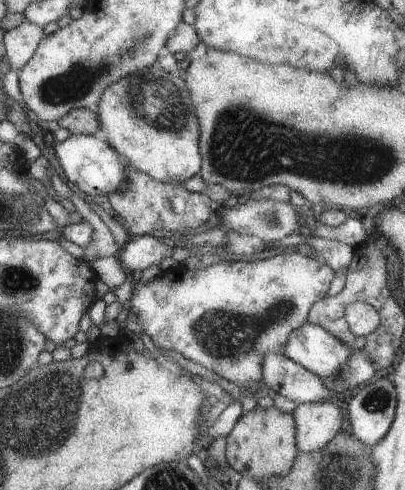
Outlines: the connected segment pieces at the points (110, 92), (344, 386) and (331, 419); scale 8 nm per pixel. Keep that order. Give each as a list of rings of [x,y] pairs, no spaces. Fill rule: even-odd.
[[[158,63],[140,73],[132,74],[110,84],[104,92],[96,111],[100,132],[107,142],[117,150],[128,167],[148,174],[164,183],[183,185],[185,181],[200,173],[203,159],[199,148],[200,126],[195,107],[185,83],[177,74],[165,72]]]
[[[356,350],[338,379],[322,380],[330,391],[337,394],[354,389],[356,386],[360,386],[361,383],[369,383],[380,374],[369,354],[362,350]]]
[[[335,401],[298,405],[291,416],[299,453],[325,450],[341,432],[343,415]]]

